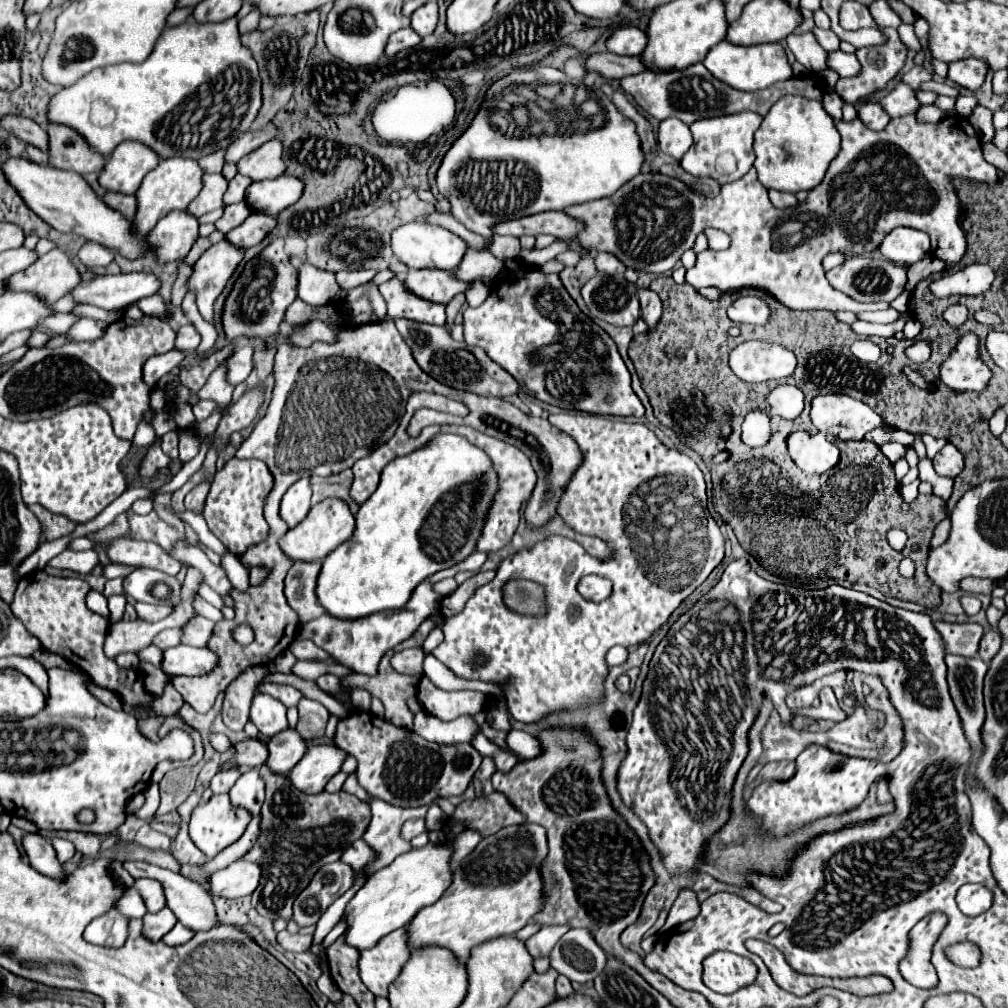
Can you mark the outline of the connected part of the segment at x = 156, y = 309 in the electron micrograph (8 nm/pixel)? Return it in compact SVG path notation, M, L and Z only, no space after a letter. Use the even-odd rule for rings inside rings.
M154 295L154 297L148 297L148 299L142 299L140 303L136 303L144 315L150 315L150 317L164 317L166 315L166 303L162 297Z

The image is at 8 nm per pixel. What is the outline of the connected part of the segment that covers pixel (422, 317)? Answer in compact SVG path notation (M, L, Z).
M394 277L388 283L380 285L380 293L388 303L388 317L394 319L412 319L420 323L432 323L432 325L444 325L446 323L446 307L438 303L424 301L412 293L408 293L400 281L400 277Z

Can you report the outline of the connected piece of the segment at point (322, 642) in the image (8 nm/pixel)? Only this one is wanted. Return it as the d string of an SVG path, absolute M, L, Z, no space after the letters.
M422 581L414 589L414 593L412 593L408 605L404 605L404 609L372 613L372 617L364 617L360 621L340 621L338 617L328 617L328 613L326 613L314 621L302 623L298 637L310 637L318 647L328 651L336 661L354 669L356 673L376 675L382 655L388 649L392 649L394 645L408 639L424 619L428 619L430 615L440 611L440 601L442 601L442 595L438 595L434 591L432 583Z

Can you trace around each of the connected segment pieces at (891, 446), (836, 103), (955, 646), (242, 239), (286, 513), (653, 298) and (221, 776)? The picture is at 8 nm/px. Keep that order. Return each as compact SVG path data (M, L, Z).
M888 441L888 443L880 445L880 451L882 451L888 459L890 459L890 457L904 457L906 447L900 445L900 443L892 443L892 441Z
M824 93L824 109L826 109L826 113L834 119L834 121L838 121L840 117L842 117L842 107L844 107L844 101L836 95L836 93Z
M934 623L936 631L942 635L946 643L946 653L962 655L962 657L976 657L980 637L984 629L978 623Z
M252 213L240 227L232 229L226 239L234 243L236 247L248 249L258 245L268 233L272 233L276 227L276 217L266 215L266 213Z
M298 479L282 497L280 505L280 517L290 525L296 527L310 511L310 497L312 497L312 487L310 479Z
M640 289L638 299L642 305L642 319L646 321L648 331L656 329L656 325L660 321L660 297L650 289Z
M226 769L226 771L220 771L220 773L210 781L212 793L228 793L230 787L236 783L238 777L240 777L240 771L238 771L238 769Z

